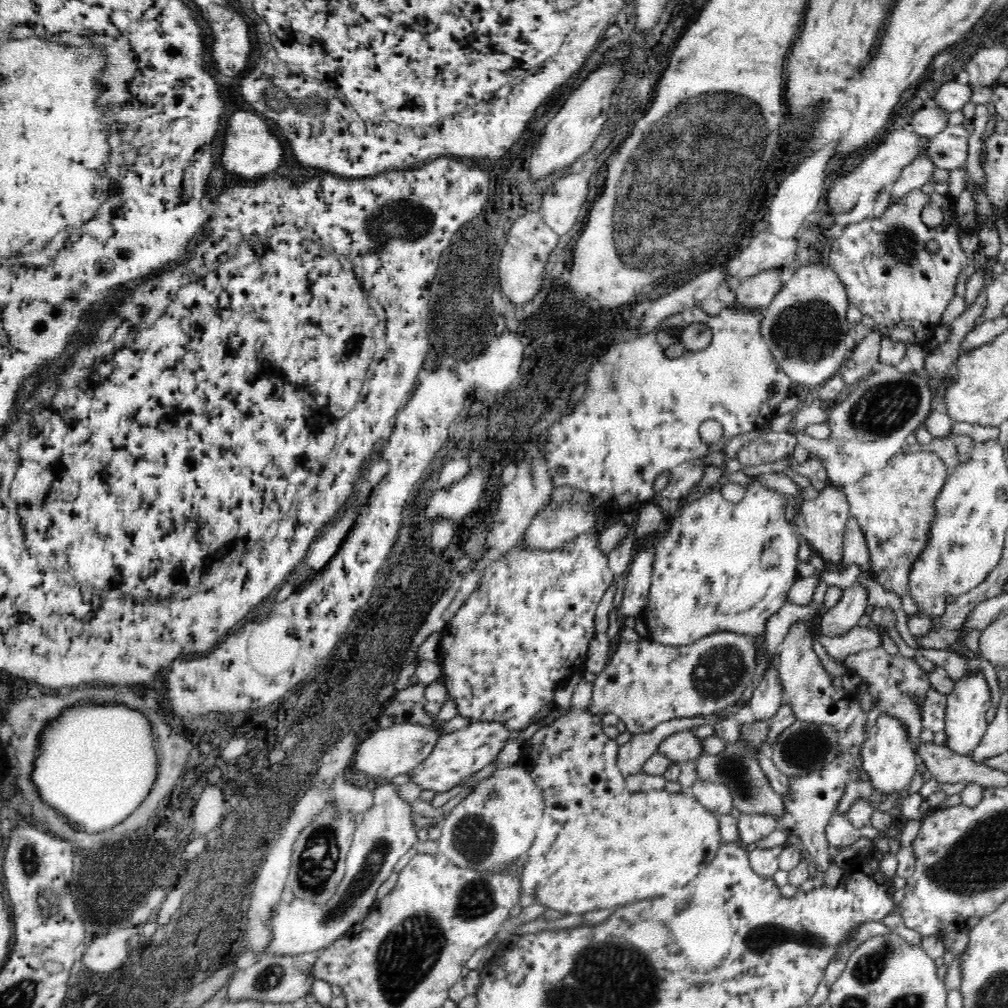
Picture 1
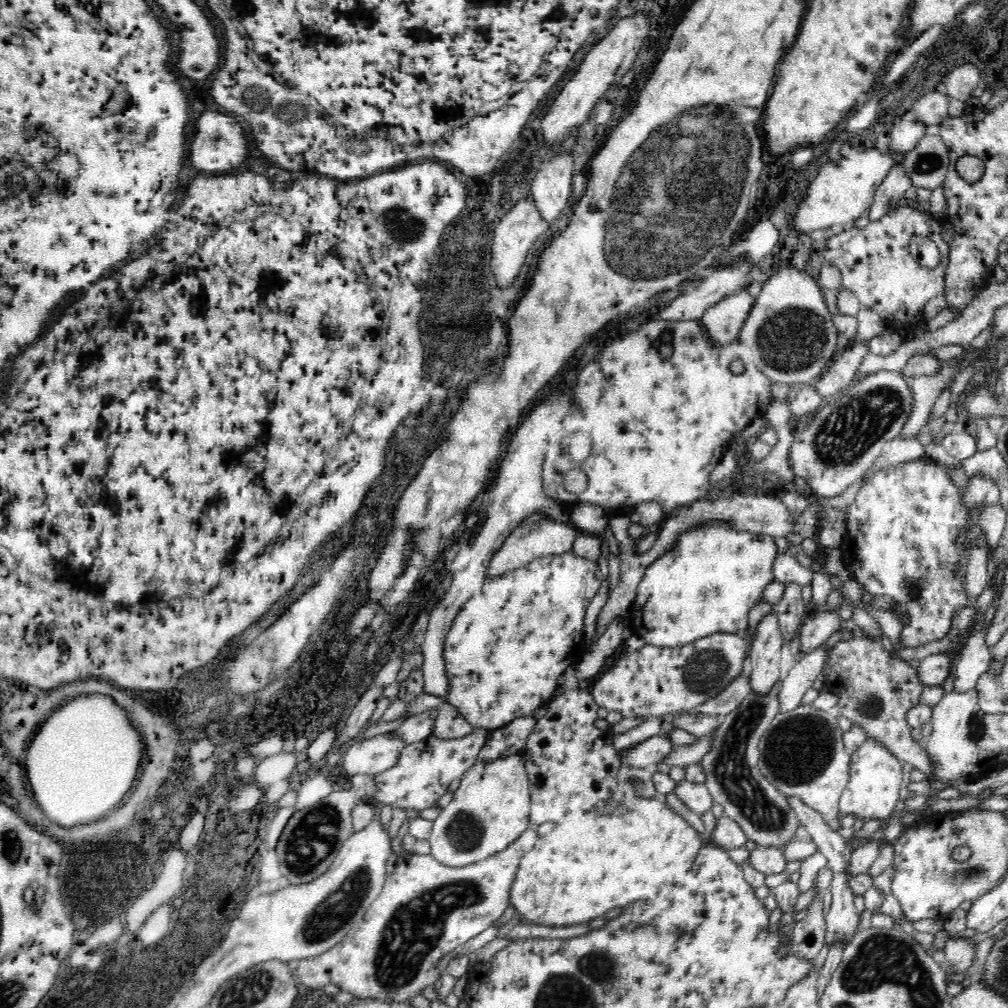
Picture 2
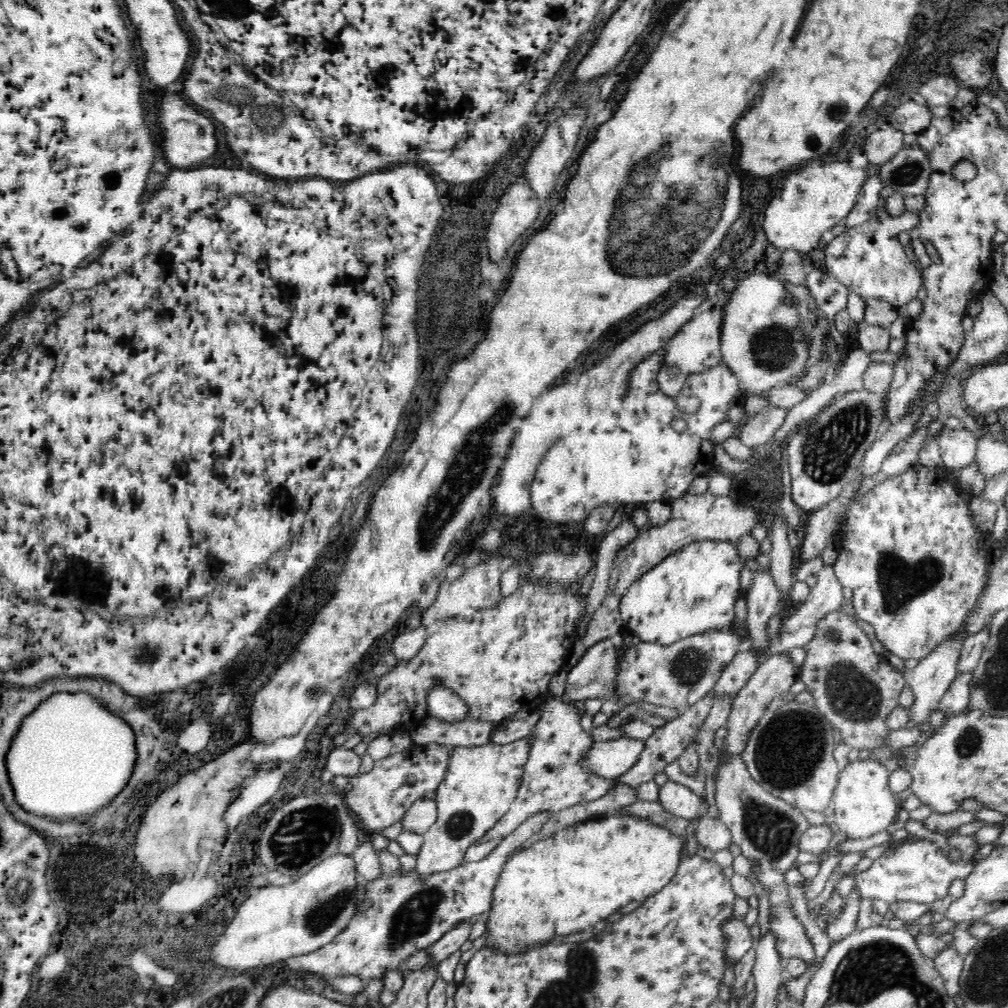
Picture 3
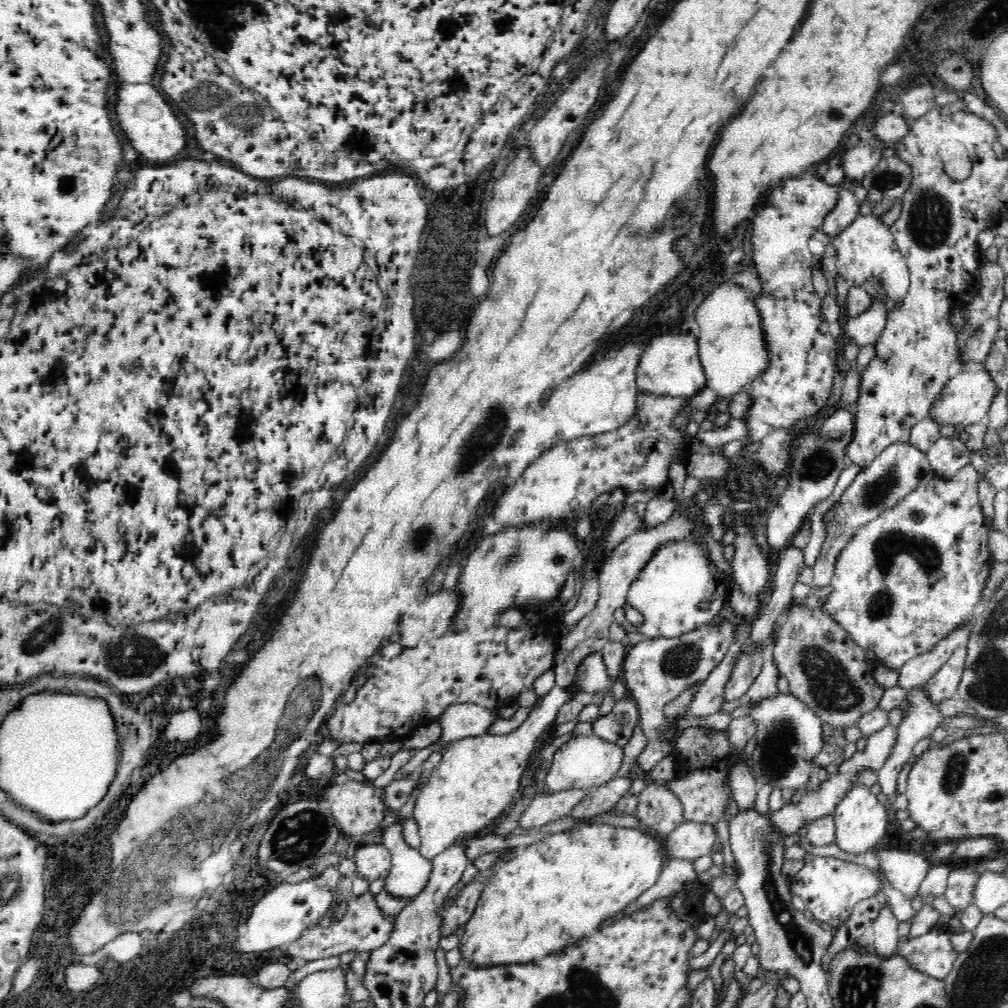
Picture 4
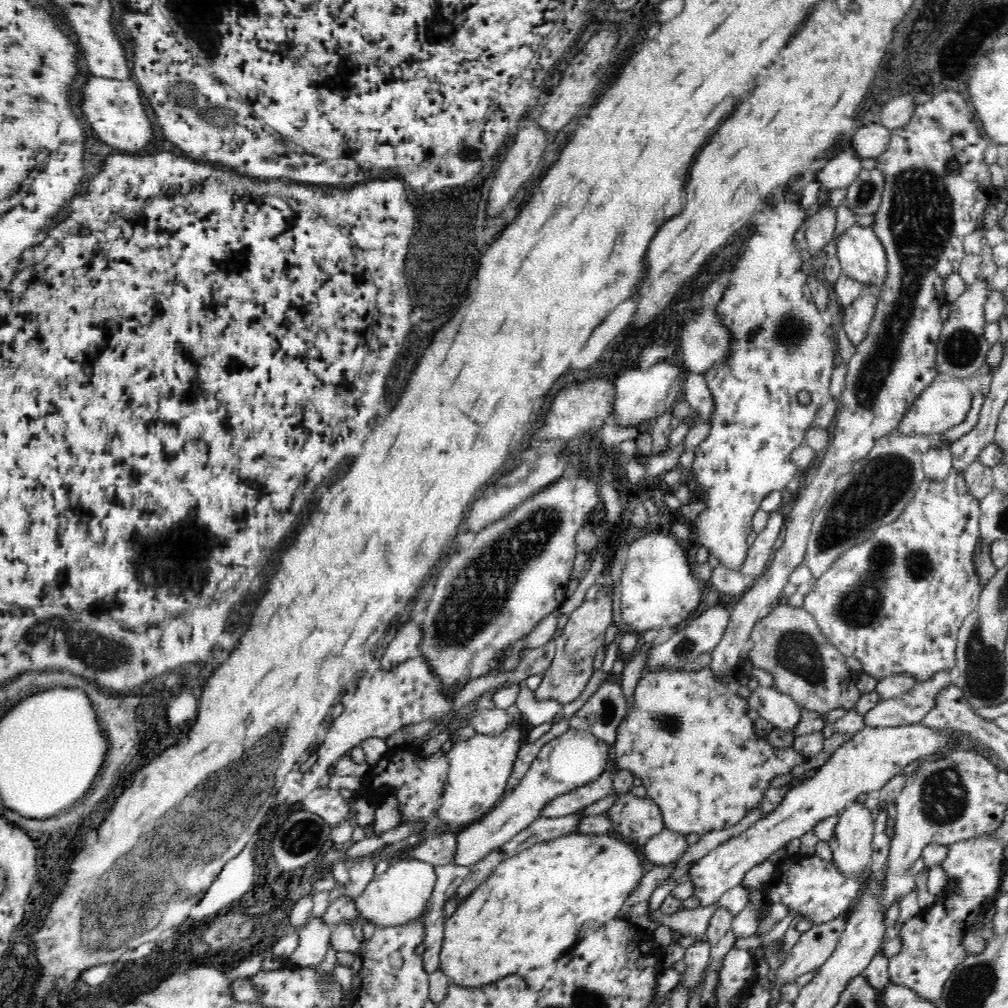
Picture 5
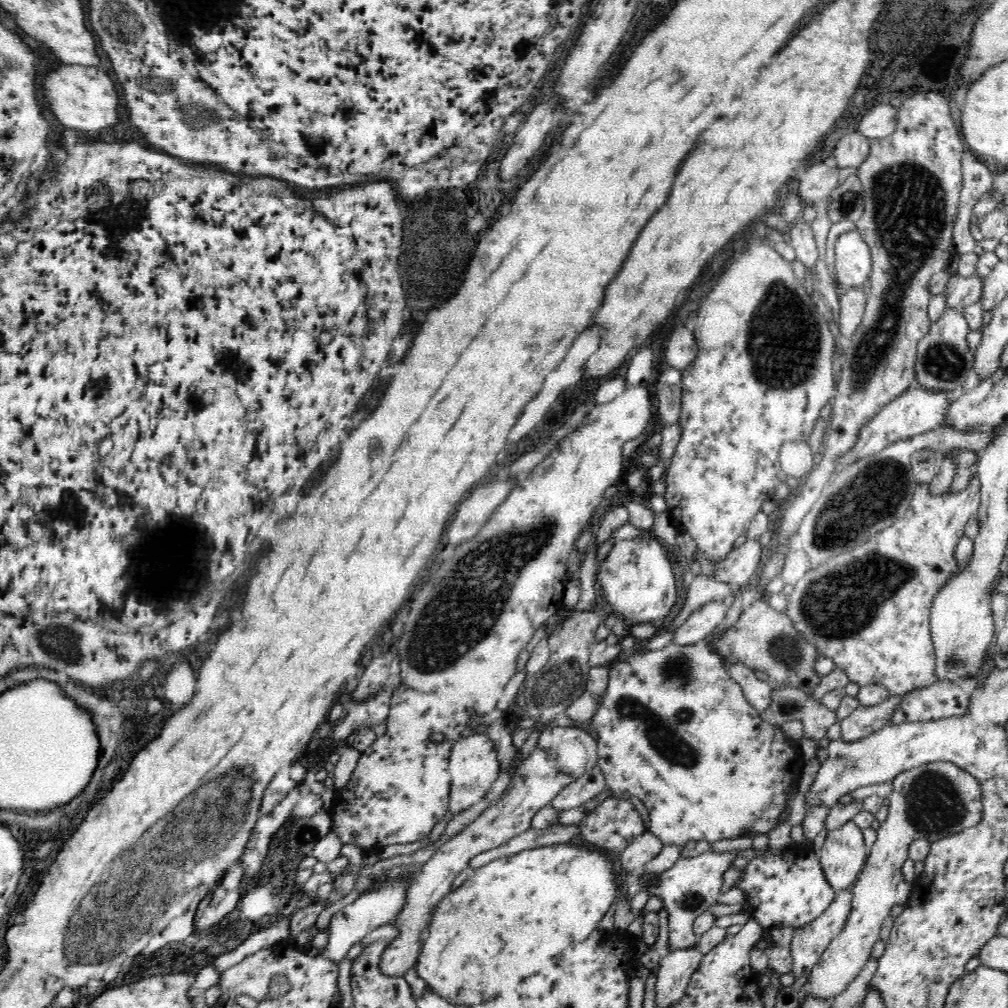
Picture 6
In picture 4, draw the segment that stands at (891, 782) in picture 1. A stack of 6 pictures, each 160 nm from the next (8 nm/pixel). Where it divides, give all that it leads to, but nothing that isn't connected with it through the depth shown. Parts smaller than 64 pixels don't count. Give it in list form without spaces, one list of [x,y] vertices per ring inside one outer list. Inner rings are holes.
[[[856,781],[840,800],[833,812],[835,822],[834,842],[844,852],[850,854],[860,854],[867,850],[875,850],[884,841],[886,836],[886,826],[889,824],[889,810],[878,800],[876,794],[870,792],[870,787]]]

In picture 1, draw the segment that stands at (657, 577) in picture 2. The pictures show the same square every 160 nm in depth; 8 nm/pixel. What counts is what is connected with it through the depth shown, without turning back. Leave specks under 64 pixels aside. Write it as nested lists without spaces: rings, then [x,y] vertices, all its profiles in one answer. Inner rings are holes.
[[[753,477],[739,502],[724,499],[720,488],[715,487],[680,505],[670,527],[659,532],[654,550],[650,594],[639,614],[646,621],[648,638],[668,646],[684,646],[724,631],[751,638],[764,634],[766,620],[787,603],[792,584],[799,580],[796,564],[802,537],[788,522],[786,510],[788,506],[796,508],[800,501],[799,496],[786,497]]]

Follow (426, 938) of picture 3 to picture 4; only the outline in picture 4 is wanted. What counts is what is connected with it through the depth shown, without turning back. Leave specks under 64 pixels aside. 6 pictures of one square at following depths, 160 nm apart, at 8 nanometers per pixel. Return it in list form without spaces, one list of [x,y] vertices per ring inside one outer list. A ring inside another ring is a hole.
[[[575,789],[551,795],[538,795],[519,818],[519,826],[528,830],[570,815],[576,804],[582,802],[588,793],[589,790],[586,789]],[[368,890],[360,896],[353,896],[341,911],[338,920],[334,920],[326,928],[317,924],[306,928],[294,942],[286,946],[287,952],[291,958],[299,960],[320,960],[320,958],[330,958],[330,956],[340,956],[344,952],[350,952],[353,955],[370,954],[372,950],[380,948],[382,944],[388,942],[390,934],[394,932],[394,922],[396,915],[386,915],[380,907],[374,895],[370,895]]]

